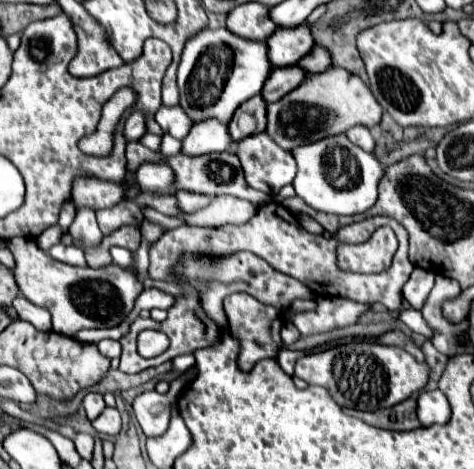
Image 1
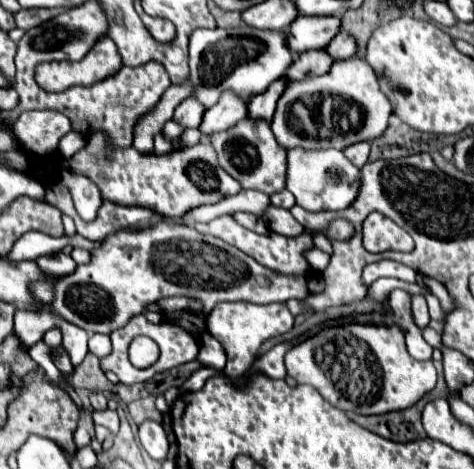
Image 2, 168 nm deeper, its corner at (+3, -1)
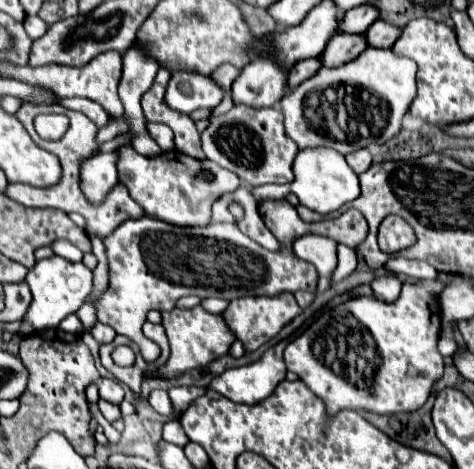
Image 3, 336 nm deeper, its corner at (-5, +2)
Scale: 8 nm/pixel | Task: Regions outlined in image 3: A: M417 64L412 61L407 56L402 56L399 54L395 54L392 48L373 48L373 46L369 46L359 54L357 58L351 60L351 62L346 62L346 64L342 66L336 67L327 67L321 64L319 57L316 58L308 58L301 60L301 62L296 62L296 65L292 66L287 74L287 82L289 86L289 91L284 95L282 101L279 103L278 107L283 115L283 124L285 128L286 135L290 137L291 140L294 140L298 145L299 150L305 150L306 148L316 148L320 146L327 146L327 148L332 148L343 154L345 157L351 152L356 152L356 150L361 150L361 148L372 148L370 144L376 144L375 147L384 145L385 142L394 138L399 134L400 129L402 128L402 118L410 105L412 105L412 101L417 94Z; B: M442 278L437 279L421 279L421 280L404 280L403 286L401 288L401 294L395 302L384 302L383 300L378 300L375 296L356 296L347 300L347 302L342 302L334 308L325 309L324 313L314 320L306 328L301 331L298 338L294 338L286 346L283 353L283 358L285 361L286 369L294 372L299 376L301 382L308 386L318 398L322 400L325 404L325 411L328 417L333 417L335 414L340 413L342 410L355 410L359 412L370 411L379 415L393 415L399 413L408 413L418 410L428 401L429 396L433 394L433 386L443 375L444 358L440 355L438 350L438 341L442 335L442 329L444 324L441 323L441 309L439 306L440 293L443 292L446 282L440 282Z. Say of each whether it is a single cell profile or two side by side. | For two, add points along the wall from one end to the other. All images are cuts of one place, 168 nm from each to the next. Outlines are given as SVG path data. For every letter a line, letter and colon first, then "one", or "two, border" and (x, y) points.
A: two, border (322, 64), (312, 75), (289, 89)
B: one

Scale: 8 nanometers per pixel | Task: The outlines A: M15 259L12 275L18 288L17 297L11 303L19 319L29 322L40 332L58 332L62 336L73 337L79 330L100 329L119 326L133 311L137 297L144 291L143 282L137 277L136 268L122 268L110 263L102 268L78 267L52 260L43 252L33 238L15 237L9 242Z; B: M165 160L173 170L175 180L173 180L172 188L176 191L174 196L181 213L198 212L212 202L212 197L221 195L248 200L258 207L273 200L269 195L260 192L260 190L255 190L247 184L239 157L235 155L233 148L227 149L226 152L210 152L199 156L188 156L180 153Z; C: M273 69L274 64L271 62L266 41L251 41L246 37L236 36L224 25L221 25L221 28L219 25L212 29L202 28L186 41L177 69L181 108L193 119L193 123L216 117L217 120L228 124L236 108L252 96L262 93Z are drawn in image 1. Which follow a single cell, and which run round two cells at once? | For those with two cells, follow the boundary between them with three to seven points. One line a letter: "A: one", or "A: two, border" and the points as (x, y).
A: two, border (19, 294), (50, 313), (52, 330)
B: two, border (176, 191), (192, 191), (195, 194), (204, 194), (211, 197)
C: one

